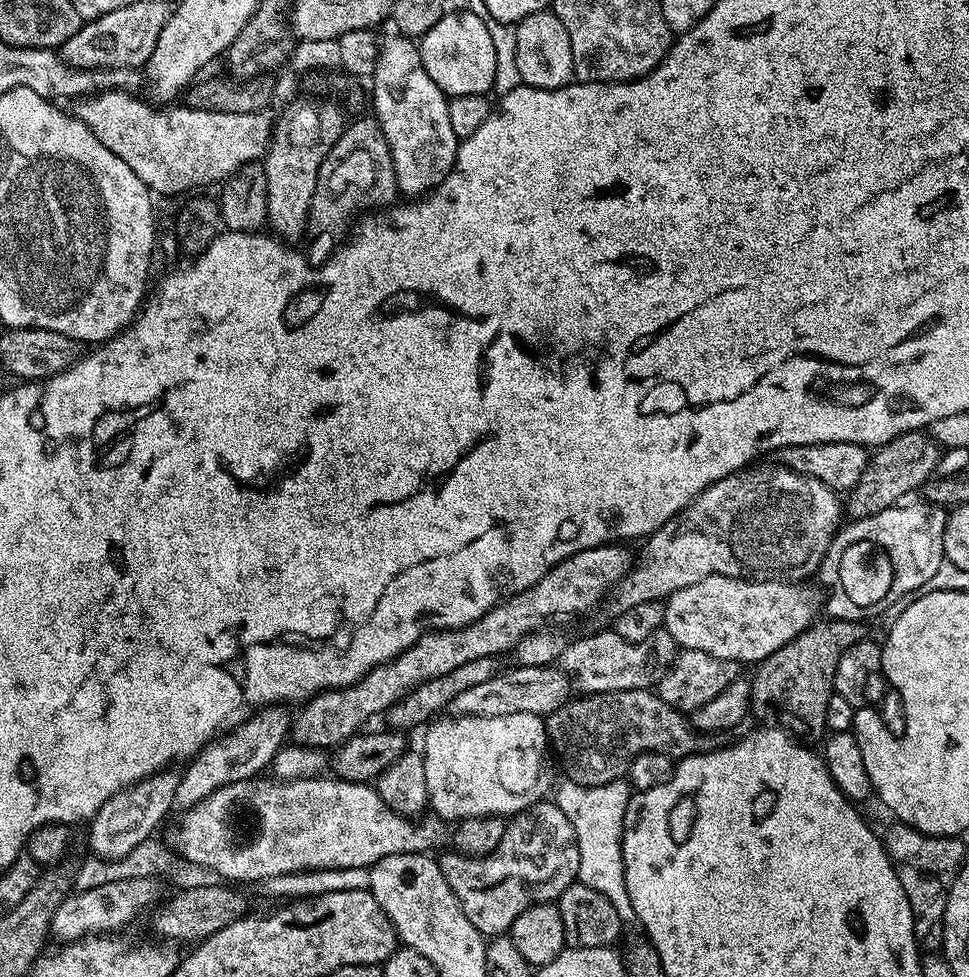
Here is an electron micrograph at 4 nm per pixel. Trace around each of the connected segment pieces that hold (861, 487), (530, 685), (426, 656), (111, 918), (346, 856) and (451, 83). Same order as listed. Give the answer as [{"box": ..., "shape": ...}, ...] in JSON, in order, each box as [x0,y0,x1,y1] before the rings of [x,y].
[{"box":[846,431,942,517],"shape":[[[927,431],[903,432],[890,442],[879,445],[871,453],[862,478],[846,496],[846,512],[849,517],[873,516],[887,508],[897,507],[912,491],[923,489],[927,480],[937,475],[942,448]]]},{"box":[447,666,570,718],"shape":[[[512,666],[509,672],[499,671],[479,686],[458,694],[447,711],[454,716],[505,716],[506,714],[534,714],[541,718],[558,711],[570,700],[570,680],[559,667],[525,668]]]},{"box":[290,542,634,750],"shape":[[[609,542],[582,550],[558,562],[558,566],[551,568],[534,586],[501,599],[485,616],[465,628],[426,632],[417,644],[367,672],[357,684],[319,692],[299,709],[301,712],[297,716],[295,713],[290,724],[291,743],[304,748],[335,750],[357,735],[367,720],[383,717],[390,706],[418,686],[430,682],[430,678],[442,678],[442,674],[450,674],[450,670],[458,670],[458,666],[466,662],[474,662],[474,658],[503,657],[503,652],[511,653],[519,640],[532,632],[564,630],[560,628],[590,615],[603,600],[605,603],[612,589],[634,566],[634,556],[624,548],[627,547]]]},{"box":[50,877,160,942],"shape":[[[130,877],[125,880],[107,882],[102,886],[95,888],[84,888],[75,894],[65,896],[64,901],[55,911],[54,918],[51,920],[50,932],[57,941],[71,942],[74,940],[82,940],[85,936],[95,936],[97,934],[116,934],[119,928],[124,928],[143,908],[148,908],[160,896],[160,883],[157,877]]]},{"box":[170,778,450,882],"shape":[[[253,778],[242,782],[234,782],[230,786],[222,786],[218,790],[214,790],[214,794],[210,794],[204,800],[200,800],[193,808],[187,809],[183,813],[184,817],[181,818],[180,825],[176,828],[176,833],[173,834],[172,840],[170,839],[171,847],[190,862],[217,871],[225,881],[255,880],[255,882],[261,882],[274,878],[276,875],[294,875],[296,872],[314,872],[326,868],[369,869],[373,864],[378,863],[379,860],[387,856],[401,856],[411,852],[431,853],[436,850],[432,848],[438,847],[443,840],[445,843],[450,836],[449,829],[444,829],[447,828],[445,821],[435,814],[424,814],[415,820],[400,816],[394,810],[390,810],[390,806],[386,806],[386,802],[382,802],[382,798],[376,793],[375,787],[371,783],[355,784],[349,780],[338,780],[335,778],[329,778],[329,780],[324,780],[325,778],[309,778],[307,780],[286,780],[283,782],[277,782],[272,778],[264,779]]]},{"box":[418,10,495,98],"shape":[[[449,10],[444,17],[430,26],[424,36],[419,37],[418,47],[422,66],[426,66],[426,74],[434,78],[434,82],[451,98],[464,94],[483,96],[493,91],[495,82],[495,50],[493,39],[487,29],[486,22],[469,10],[455,12]]]}]

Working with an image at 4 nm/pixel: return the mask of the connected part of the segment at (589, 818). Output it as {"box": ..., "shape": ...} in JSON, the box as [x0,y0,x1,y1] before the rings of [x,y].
{"box":[554,778,636,926],"shape":[[[624,778],[602,786],[578,786],[567,779],[562,784],[556,796],[554,795],[554,802],[562,810],[562,814],[570,818],[570,826],[574,826],[578,842],[579,883],[590,886],[590,890],[598,890],[598,894],[610,898],[610,906],[618,910],[621,925],[628,926],[628,923],[636,920],[636,915],[630,902],[630,894],[626,894],[622,838],[626,806],[634,795],[633,789]]]}

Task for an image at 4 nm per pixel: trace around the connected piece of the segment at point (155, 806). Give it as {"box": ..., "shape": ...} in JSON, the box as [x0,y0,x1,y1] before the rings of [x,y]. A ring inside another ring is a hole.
{"box":[88,772,180,861],"shape":[[[171,772],[156,773],[128,788],[124,788],[112,799],[108,799],[89,821],[88,842],[95,857],[103,861],[121,860],[138,844],[153,837],[156,827],[175,807],[180,776]]]}

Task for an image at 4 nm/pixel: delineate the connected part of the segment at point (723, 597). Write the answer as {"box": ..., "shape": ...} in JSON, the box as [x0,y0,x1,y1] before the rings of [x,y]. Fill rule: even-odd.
{"box":[663,576,822,666],"shape":[[[711,576],[686,586],[663,601],[663,631],[674,638],[681,649],[689,652],[710,654],[714,658],[737,660],[741,666],[759,665],[770,654],[782,650],[786,642],[798,638],[817,619],[816,607],[821,607],[822,600],[803,583],[791,580],[739,580],[729,576]]]}

